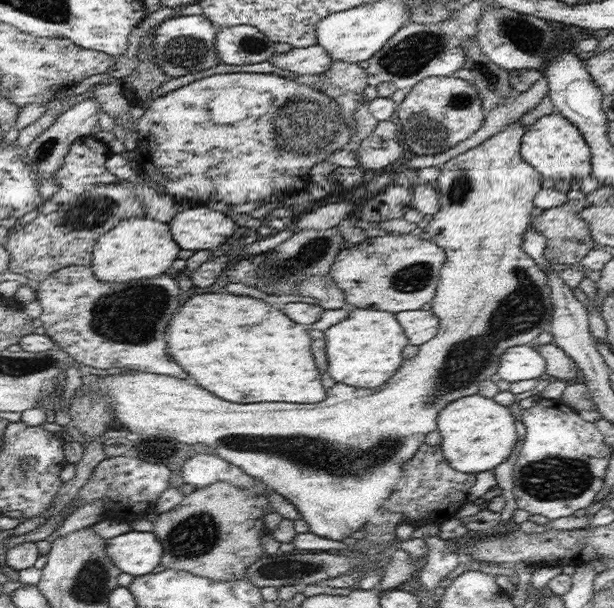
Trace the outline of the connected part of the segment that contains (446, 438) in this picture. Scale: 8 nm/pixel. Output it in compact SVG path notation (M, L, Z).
M476 392L450 402L439 411L436 423L442 436L440 447L451 468L458 472L478 474L495 469L507 460L518 435L515 432L517 424L507 408Z

